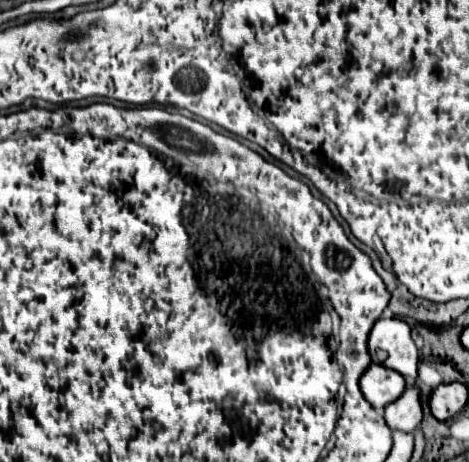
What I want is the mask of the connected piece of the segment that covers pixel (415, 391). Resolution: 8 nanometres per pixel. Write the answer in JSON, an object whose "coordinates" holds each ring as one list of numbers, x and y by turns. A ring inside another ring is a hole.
{"coordinates":[[416,385,406,387,402,397,384,409,384,417,386,417,386,423,390,429,414,431,422,421,420,389]]}

